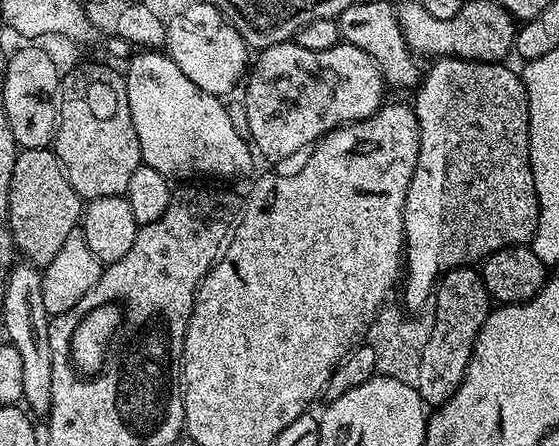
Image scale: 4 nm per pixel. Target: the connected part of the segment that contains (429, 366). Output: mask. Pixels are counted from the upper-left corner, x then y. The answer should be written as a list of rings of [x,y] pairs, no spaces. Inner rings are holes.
[[[457,268],[441,277],[435,291],[437,300],[433,332],[422,348],[421,363],[414,379],[416,390],[429,407],[439,408],[464,382],[464,373],[472,359],[478,332],[490,313],[488,289],[472,268]]]

